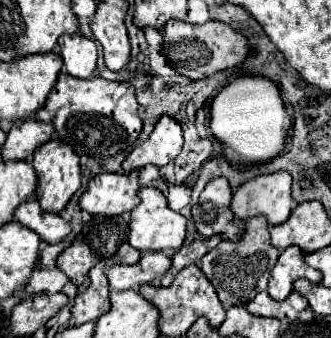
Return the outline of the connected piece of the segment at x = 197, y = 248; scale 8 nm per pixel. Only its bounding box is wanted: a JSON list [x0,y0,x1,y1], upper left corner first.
[161,239,211,287]

